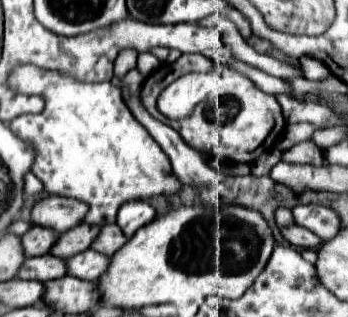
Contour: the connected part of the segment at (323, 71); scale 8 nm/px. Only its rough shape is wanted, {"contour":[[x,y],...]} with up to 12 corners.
{"contour":[[302,57],[306,79],[324,79],[328,67],[314,57]]}

